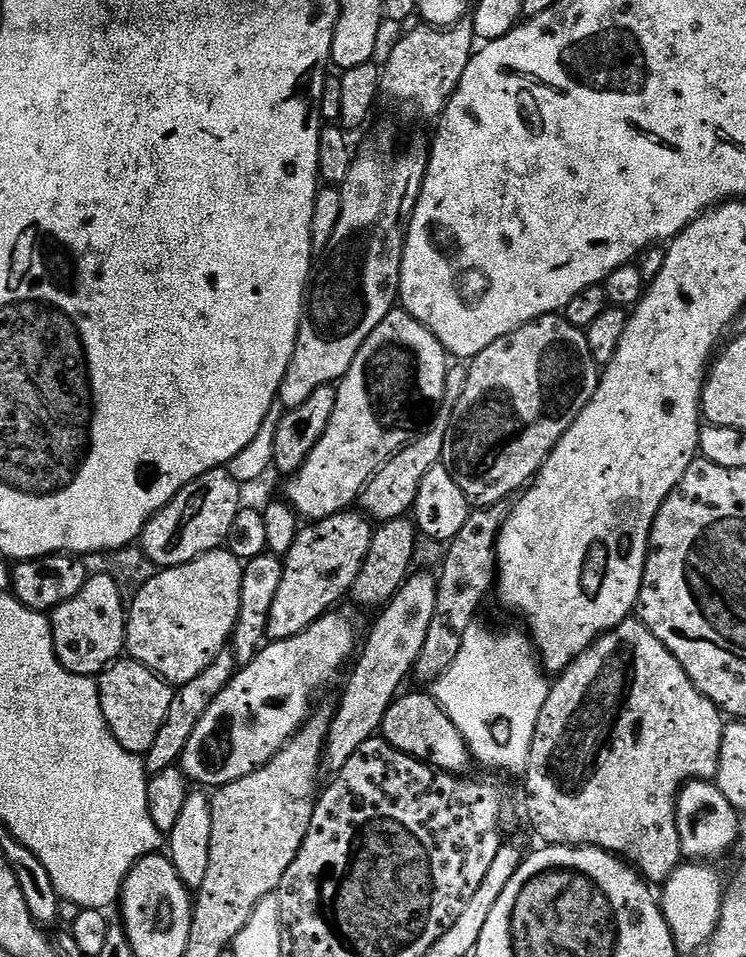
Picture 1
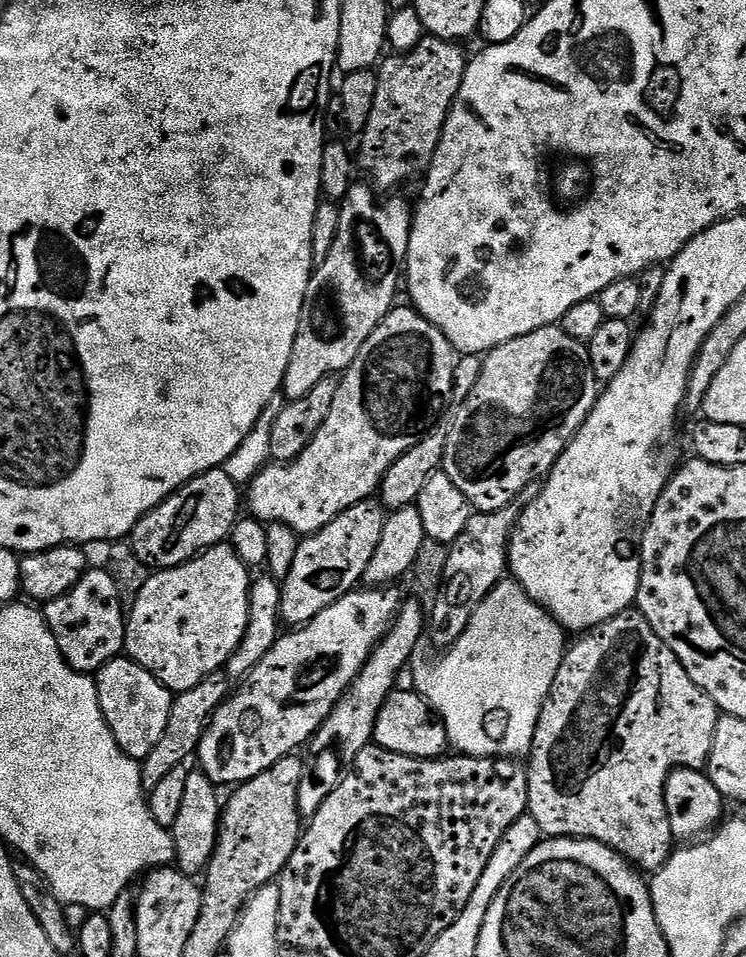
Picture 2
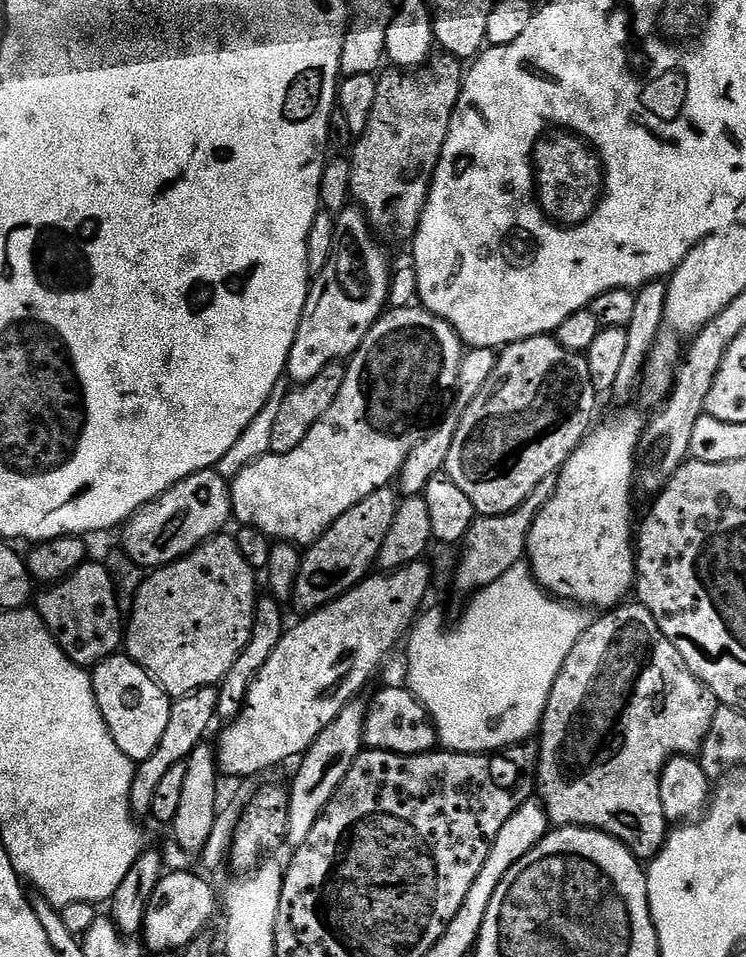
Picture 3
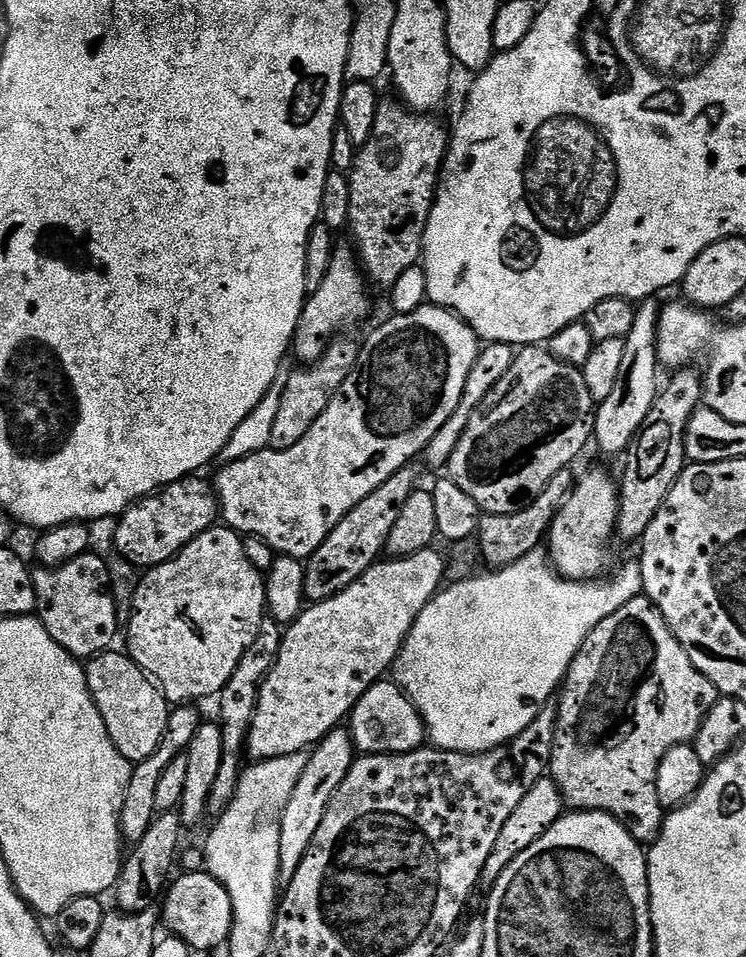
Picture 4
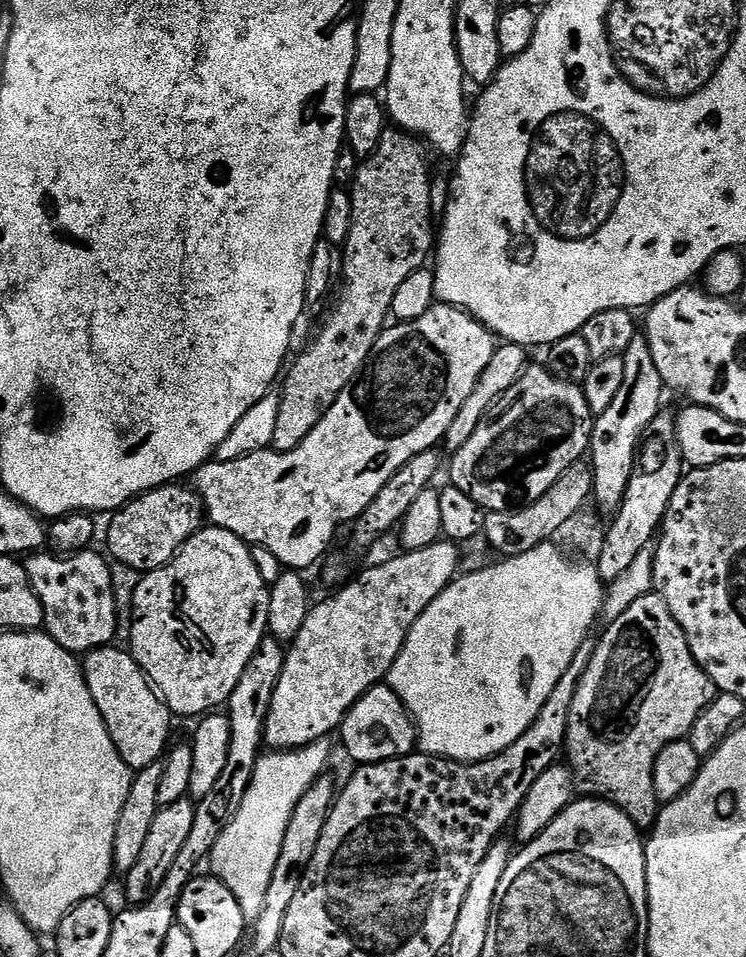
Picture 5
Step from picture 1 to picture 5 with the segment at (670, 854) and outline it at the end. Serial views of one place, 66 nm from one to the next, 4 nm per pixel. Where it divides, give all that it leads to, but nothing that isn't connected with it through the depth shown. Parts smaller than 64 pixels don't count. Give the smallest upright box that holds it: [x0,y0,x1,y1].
[564,590,718,830]

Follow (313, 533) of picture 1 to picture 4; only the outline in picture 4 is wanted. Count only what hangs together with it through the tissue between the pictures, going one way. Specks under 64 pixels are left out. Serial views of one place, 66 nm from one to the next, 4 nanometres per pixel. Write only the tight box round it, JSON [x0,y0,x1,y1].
[304,463,420,601]

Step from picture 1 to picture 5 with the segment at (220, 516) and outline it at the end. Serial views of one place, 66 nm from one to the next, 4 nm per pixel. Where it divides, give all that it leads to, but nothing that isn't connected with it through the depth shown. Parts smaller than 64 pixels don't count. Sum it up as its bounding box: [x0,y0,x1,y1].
[107,482,206,574]

